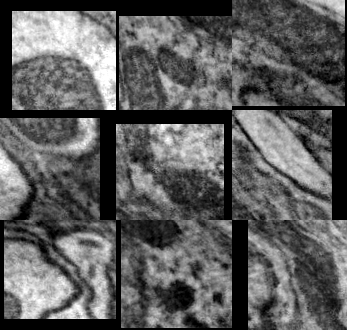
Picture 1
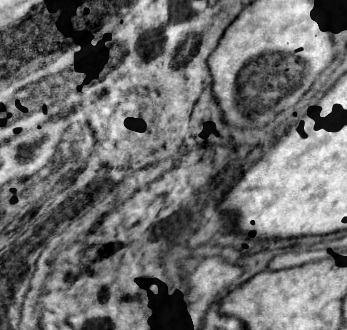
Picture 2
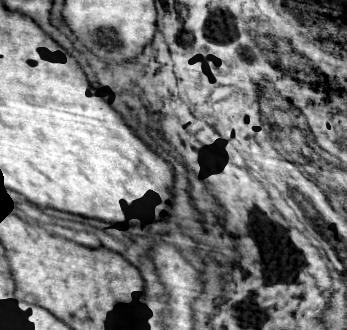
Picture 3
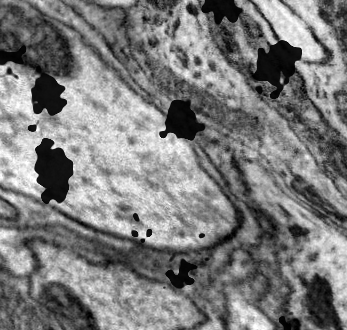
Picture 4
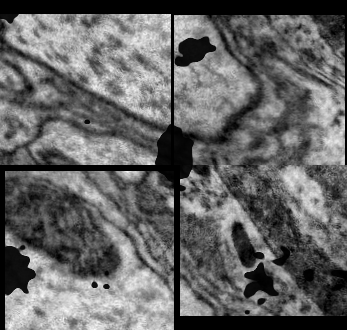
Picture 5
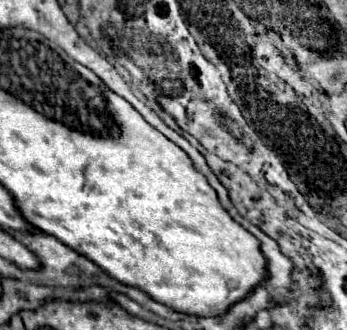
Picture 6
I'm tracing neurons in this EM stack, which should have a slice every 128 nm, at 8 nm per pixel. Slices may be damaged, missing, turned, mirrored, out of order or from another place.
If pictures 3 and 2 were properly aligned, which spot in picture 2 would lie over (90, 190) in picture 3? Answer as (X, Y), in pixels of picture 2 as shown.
(263, 223)

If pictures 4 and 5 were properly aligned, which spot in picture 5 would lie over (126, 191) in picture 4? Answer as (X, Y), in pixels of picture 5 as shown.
(121, 55)

